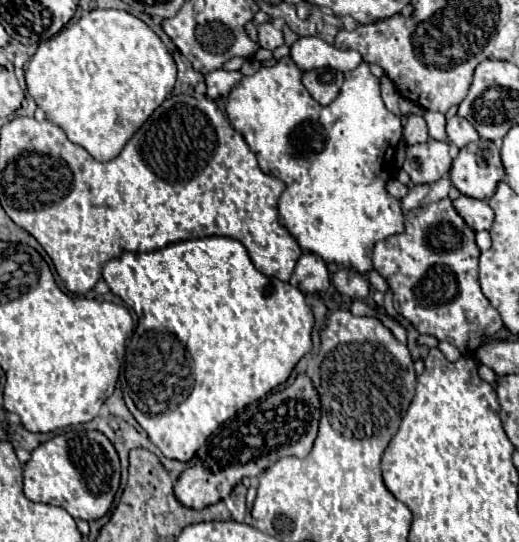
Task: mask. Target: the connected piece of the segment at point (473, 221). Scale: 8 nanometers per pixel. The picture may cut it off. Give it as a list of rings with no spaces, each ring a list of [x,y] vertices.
[[[461,195],[459,199],[453,201],[453,207],[457,213],[463,217],[463,221],[473,229],[473,231],[483,231],[489,229],[493,223],[493,209],[479,199]]]

